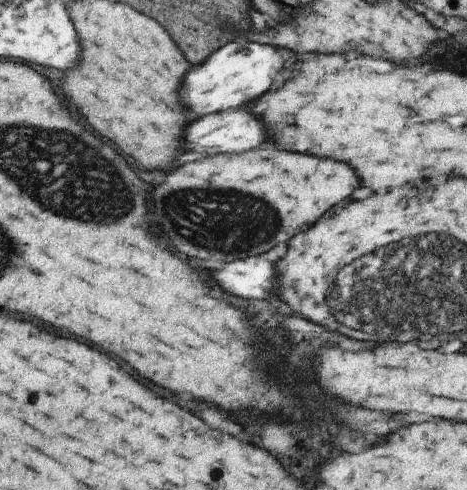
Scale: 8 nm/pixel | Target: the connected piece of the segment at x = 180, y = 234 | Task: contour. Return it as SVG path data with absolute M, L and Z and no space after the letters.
M266 141L258 149L246 153L212 155L200 161L184 163L176 171L168 173L164 183L154 189L152 205L154 219L168 241L174 245L174 249L180 249L180 253L188 257L198 257L206 261L234 261L266 253L276 245L276 233L278 243L286 243L296 233L306 231L318 221L324 211L346 199L358 187L358 183L360 181L356 173L346 163L272 149L270 141Z

